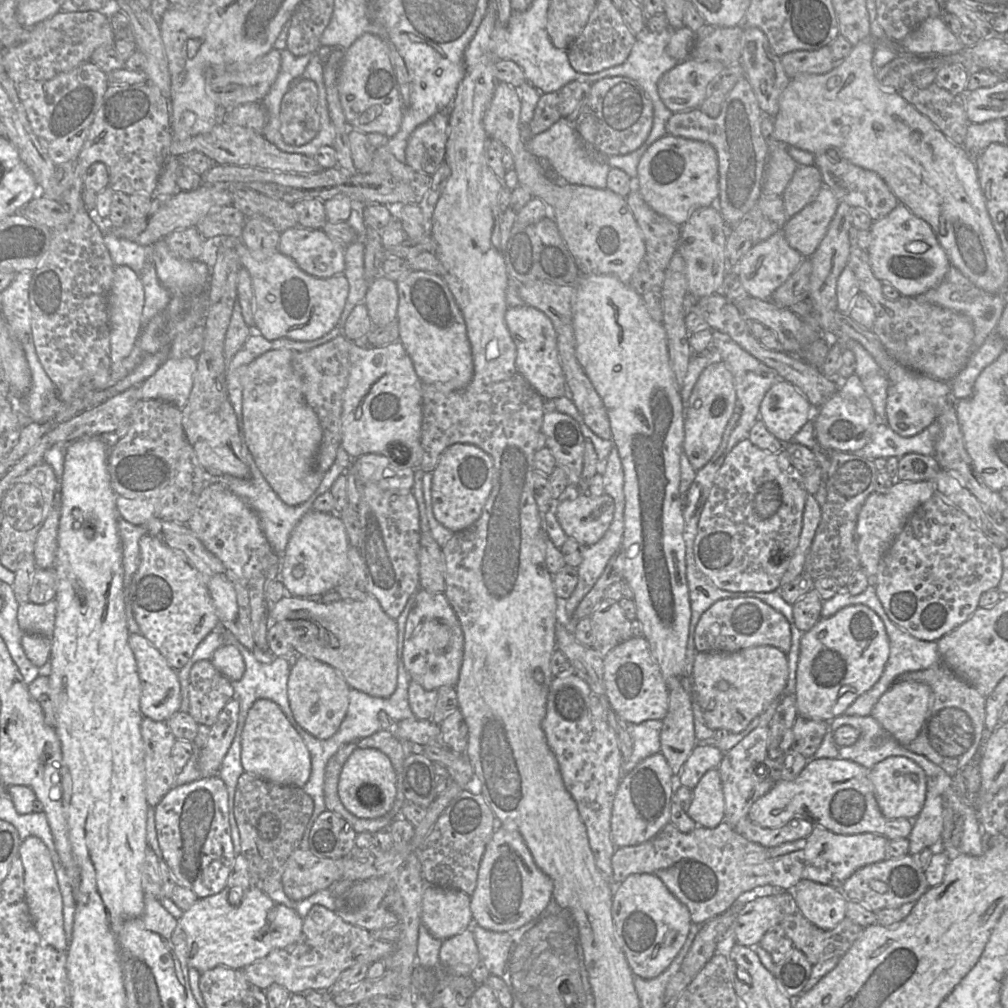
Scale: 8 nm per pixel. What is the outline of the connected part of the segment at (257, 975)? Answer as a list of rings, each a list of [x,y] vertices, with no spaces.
[[[314,905],[303,918],[302,933],[294,943],[273,950],[264,958],[242,969],[248,982],[266,990],[271,985],[283,986],[291,994],[305,990],[327,990],[346,969],[362,963],[381,961],[392,954],[395,942],[373,937],[362,927],[344,921],[325,906]]]

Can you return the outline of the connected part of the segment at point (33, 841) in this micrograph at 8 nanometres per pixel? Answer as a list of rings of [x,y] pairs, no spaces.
[[[29,836],[21,843],[19,857],[24,868],[26,901],[34,927],[44,944],[66,951],[68,941],[64,930],[63,900],[50,852],[40,838]]]

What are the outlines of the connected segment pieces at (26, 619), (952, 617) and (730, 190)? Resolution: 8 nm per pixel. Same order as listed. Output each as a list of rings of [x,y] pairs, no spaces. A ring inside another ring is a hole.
[[[55,600],[42,604],[20,603],[17,611],[20,628],[50,638],[55,626],[56,608]]]
[[[933,495],[933,497],[916,509],[897,538],[886,551],[878,565],[874,579],[871,580],[871,585],[875,586],[876,595],[880,600],[885,613],[892,622],[916,639],[937,642],[940,638],[950,633],[970,618],[979,607],[979,599],[981,595],[989,590],[997,589],[1002,573],[1003,565],[1001,549],[992,543],[962,511],[955,506],[948,504],[938,495]]]
[[[741,78],[723,102],[720,114],[710,117],[694,108],[673,113],[666,123],[666,135],[710,143],[717,152],[719,195],[717,208],[726,225],[734,227],[762,195],[769,145],[762,135],[762,115],[750,82]]]

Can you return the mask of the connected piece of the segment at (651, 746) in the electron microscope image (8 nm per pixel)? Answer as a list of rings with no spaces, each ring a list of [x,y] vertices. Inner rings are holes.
[[[648,720],[640,724],[628,724],[632,737],[633,751],[623,765],[623,777],[631,772],[641,761],[660,752],[660,733],[662,720]]]

